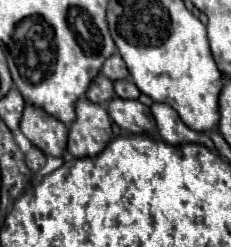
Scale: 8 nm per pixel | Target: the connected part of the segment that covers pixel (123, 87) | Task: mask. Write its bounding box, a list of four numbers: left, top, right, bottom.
[113,80,139,100]

